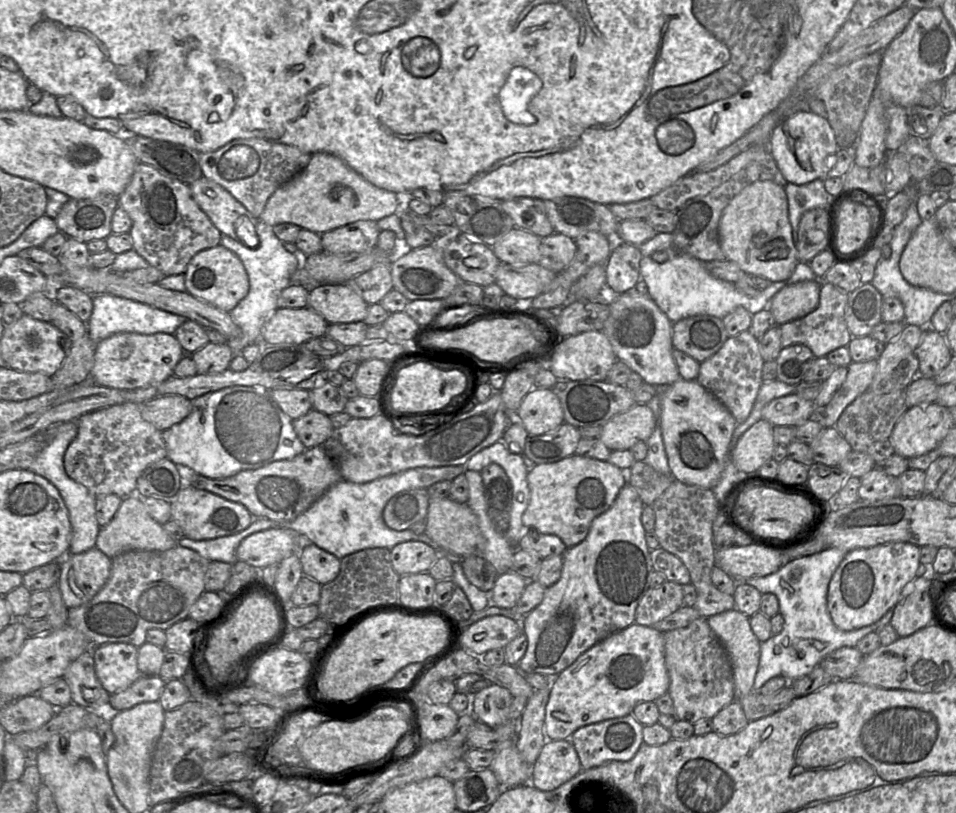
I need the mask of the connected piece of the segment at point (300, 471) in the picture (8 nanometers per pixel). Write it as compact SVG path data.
M323 445L308 448L292 459L271 462L258 469L243 470L227 478L211 479L184 470L184 485L240 503L254 518L267 518L277 523L289 523L296 519L340 480L341 474Z

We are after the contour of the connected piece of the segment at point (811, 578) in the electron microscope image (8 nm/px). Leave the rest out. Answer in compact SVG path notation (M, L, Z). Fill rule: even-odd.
M827 548L813 555L785 562L780 569L773 574L758 578L748 578L746 580L736 580L737 583L745 583L755 587L761 594L772 593L777 596L779 601L779 613L785 620L783 629L779 634L771 636L767 641L761 642L760 644L760 660L754 679L754 691L760 689L768 680L776 676L783 676L789 681L794 681L808 675L829 653L842 647L856 647L857 643L867 634L871 632L879 633L882 627L890 623L894 608L889 609L887 613L874 624L853 631L840 630L833 623L827 608L828 586L834 572L847 553L848 552L837 548ZM794 571L799 572L799 579L792 578Z

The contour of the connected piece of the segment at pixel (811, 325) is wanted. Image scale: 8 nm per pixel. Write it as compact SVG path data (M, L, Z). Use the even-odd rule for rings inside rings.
M821 281L817 308L801 318L780 325L782 348L804 344L811 349L814 357L822 357L841 346L847 346L853 337L844 318L849 293L829 282Z

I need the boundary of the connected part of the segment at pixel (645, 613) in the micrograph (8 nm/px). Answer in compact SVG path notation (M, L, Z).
M665 581L657 588L648 589L635 610L634 623L652 626L684 605L683 585Z

